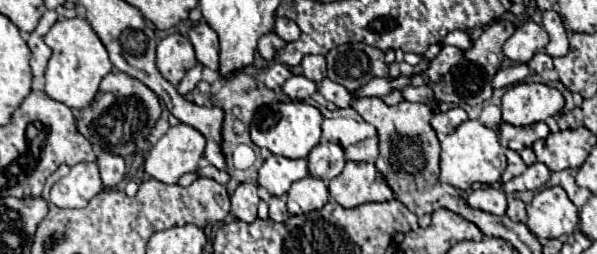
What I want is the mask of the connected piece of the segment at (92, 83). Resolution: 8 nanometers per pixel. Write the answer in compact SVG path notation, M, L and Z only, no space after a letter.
M58 19L44 37L46 45L52 49L52 57L46 67L46 95L54 101L60 101L74 109L84 109L90 105L98 93L98 85L104 75L112 71L108 51L90 27L86 19Z

